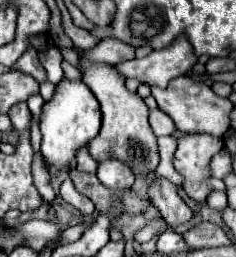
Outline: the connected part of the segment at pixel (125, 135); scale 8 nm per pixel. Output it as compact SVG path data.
M84 51L80 55L80 71L82 71L82 81L90 87L94 97L100 103L102 111L102 127L96 139L90 141L90 155L100 161L106 157L118 157L120 161L128 163L136 175L144 177L154 177L154 169L160 163L158 157L158 145L156 145L156 135L152 133L148 125L148 107L142 101L138 93L130 93L124 85L122 75L118 75L116 67L110 67L106 63L90 63L84 59Z

